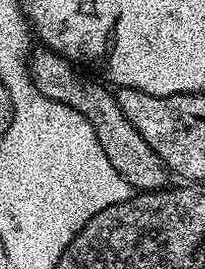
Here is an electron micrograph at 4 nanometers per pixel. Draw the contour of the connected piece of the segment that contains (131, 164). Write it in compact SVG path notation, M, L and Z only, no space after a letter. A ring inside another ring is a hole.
M40 47L38 50L32 51L29 63L31 78L37 86L37 90L41 94L45 94L45 98L53 98L66 105L75 105L79 111L87 112L87 116L90 116L91 120L95 122L99 137L102 137L111 160L114 160L115 164L127 173L128 178L142 185L140 192L157 192L168 187L169 169L167 165L155 160L155 156L152 156L151 152L147 150L146 144L139 140L141 134L137 134L135 127L127 121L116 93L106 83L103 85L98 84L95 80L83 81L75 73L76 65L72 61L65 56L59 56L49 48Z

